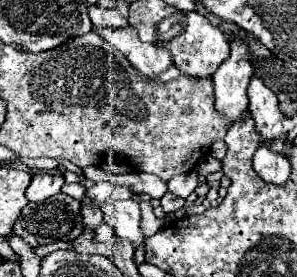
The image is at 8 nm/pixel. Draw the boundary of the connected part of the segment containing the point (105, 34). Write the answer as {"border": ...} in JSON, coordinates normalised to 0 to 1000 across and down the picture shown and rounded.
{"border":[[[441,90],[421,105],[374,105],[374,97],[327,105],[320,97],[313,112],[327,112],[360,155],[394,170],[434,213],[434,227],[488,278],[522,278],[576,235],[576,191],[562,191],[562,177],[549,170],[522,170],[515,155],[468,148]]]}

